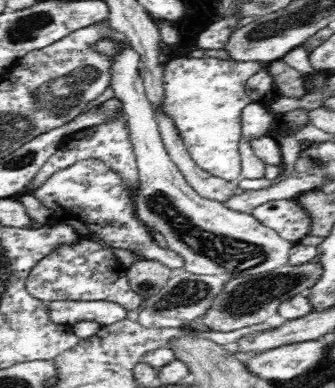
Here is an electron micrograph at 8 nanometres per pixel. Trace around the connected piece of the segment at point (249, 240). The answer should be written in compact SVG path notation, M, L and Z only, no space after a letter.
M101 38L92 45L97 53L110 57L112 61L111 89L114 97L118 97L122 103L123 113L126 114L130 130L130 139L133 143L133 152L139 171L139 187L134 195L136 216L144 223L150 231L161 233L167 242L168 249L178 253L184 261L183 270L188 273L200 275L215 275L224 278L226 281L238 275L258 272L261 275L270 273L271 270L282 269L289 261L289 251L294 242L287 241L274 229L264 226L253 214L241 213L237 210L228 209L223 203L207 200L198 195L189 185L185 176L177 168L177 165L170 159L162 141L155 118L153 106L147 98L143 78L139 76L140 55L128 42L117 42L113 38Z

